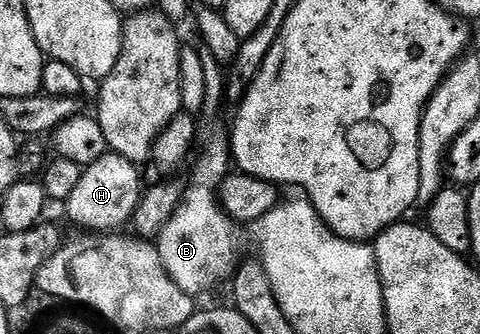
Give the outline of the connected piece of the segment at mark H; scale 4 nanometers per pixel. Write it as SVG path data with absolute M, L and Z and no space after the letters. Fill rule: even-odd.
M107 151L95 163L84 166L79 183L74 191L70 193L67 200L69 207L69 217L77 225L82 225L82 230L97 231L93 229L107 229L103 231L117 231L120 225L128 226L133 220L134 213L137 212L137 205L143 196L143 179L137 175L138 166L134 162L123 159L119 154Z

